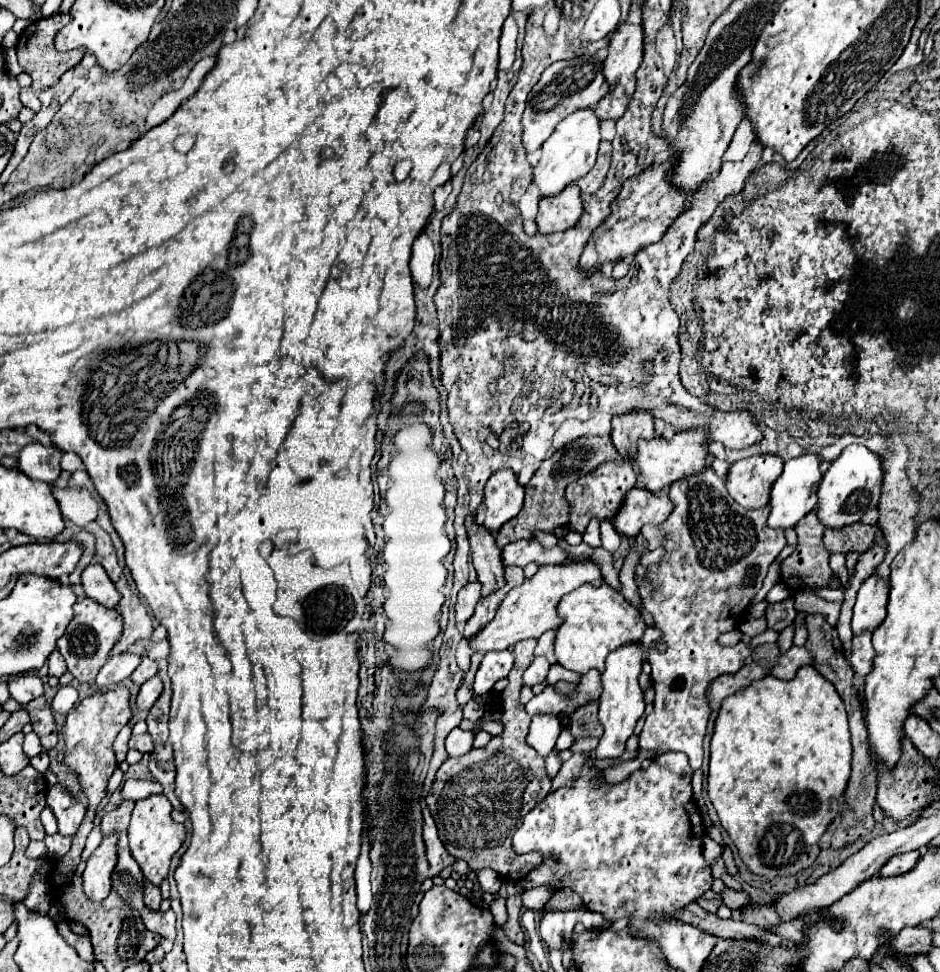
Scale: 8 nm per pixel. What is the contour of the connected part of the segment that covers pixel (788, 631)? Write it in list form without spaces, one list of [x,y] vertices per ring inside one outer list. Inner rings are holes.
[[[788,626],[780,632],[780,636],[776,640],[780,652],[788,652],[788,648],[792,648],[792,636],[794,636],[794,626]]]

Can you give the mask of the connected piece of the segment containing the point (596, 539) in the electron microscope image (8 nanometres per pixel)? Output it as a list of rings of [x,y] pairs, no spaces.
[[[598,520],[588,524],[588,528],[586,528],[586,532],[584,532],[584,542],[586,542],[588,546],[592,546],[592,548],[600,548],[600,546],[602,546],[602,544],[600,544],[600,522],[598,522]]]

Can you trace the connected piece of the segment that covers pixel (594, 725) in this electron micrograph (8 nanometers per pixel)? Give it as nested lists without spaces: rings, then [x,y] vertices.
[[[598,702],[586,704],[584,708],[576,710],[570,718],[570,730],[576,738],[586,738],[586,736],[602,736],[602,724],[598,720]]]

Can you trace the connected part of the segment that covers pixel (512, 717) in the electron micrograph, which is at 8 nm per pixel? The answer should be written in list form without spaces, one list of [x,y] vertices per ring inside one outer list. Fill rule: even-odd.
[[[524,640],[514,646],[516,662],[510,676],[507,676],[506,690],[500,696],[500,704],[504,706],[504,734],[492,738],[484,748],[474,748],[460,758],[448,758],[438,770],[434,786],[426,796],[426,804],[436,820],[438,834],[446,850],[454,858],[464,860],[470,870],[478,872],[482,868],[492,868],[506,880],[522,880],[522,876],[532,872],[532,868],[538,868],[542,860],[540,854],[518,858],[512,852],[512,832],[550,792],[544,758],[526,744],[530,716],[520,704],[522,675],[534,660],[534,646],[536,640]]]

